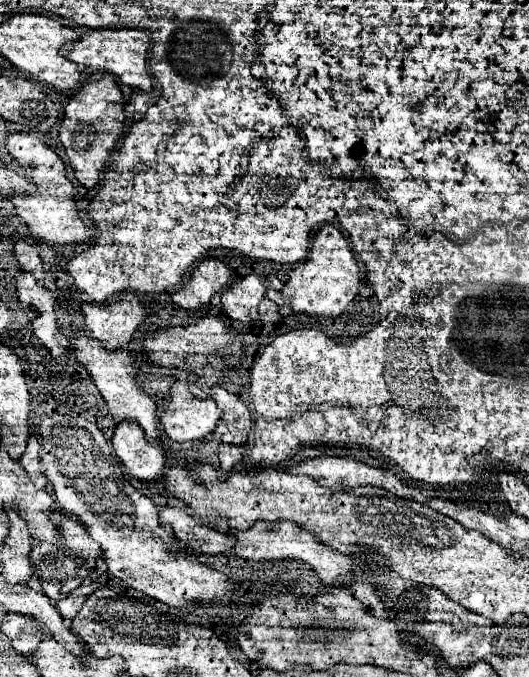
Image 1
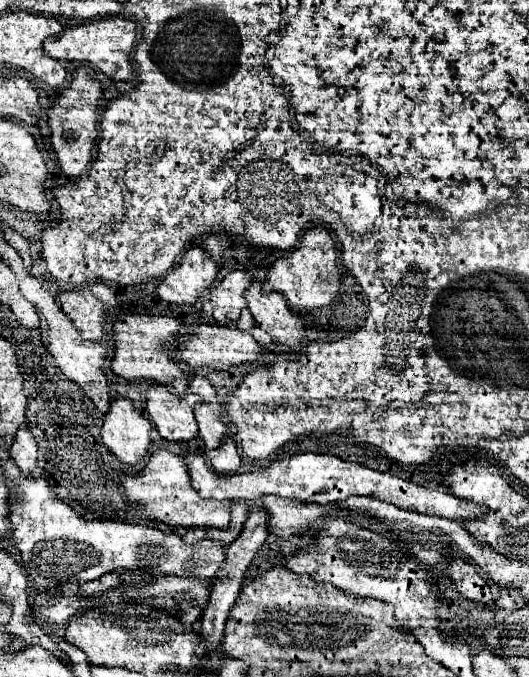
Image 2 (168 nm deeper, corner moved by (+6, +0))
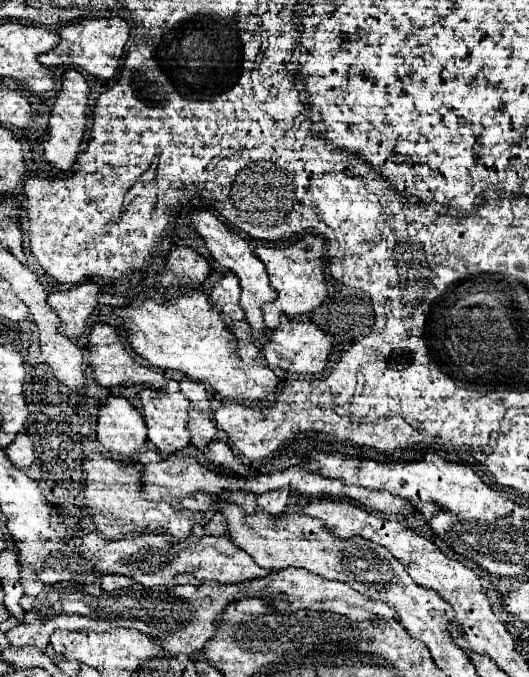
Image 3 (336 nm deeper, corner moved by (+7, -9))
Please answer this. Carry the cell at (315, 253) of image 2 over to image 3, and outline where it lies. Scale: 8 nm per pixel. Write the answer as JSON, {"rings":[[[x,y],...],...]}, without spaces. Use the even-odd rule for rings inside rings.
{"rings":[[[305,234],[291,244],[257,246],[255,254],[267,268],[269,284],[277,290],[277,300],[265,306],[265,324],[269,329],[273,330],[279,326],[282,314],[295,318],[295,316],[311,312],[313,308],[321,306],[327,300],[329,292],[327,292],[327,280],[325,280],[327,262],[325,262],[325,240],[323,238]]]}

